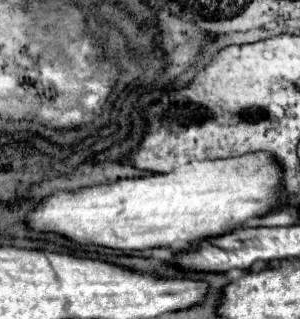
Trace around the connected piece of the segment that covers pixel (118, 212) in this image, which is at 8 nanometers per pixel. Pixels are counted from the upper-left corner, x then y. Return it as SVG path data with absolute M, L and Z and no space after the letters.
M266 152L228 160L202 160L174 168L168 174L120 178L78 190L56 190L28 216L26 226L36 232L64 236L78 246L118 250L190 248L202 238L220 236L248 218L264 216L278 206L280 164Z

